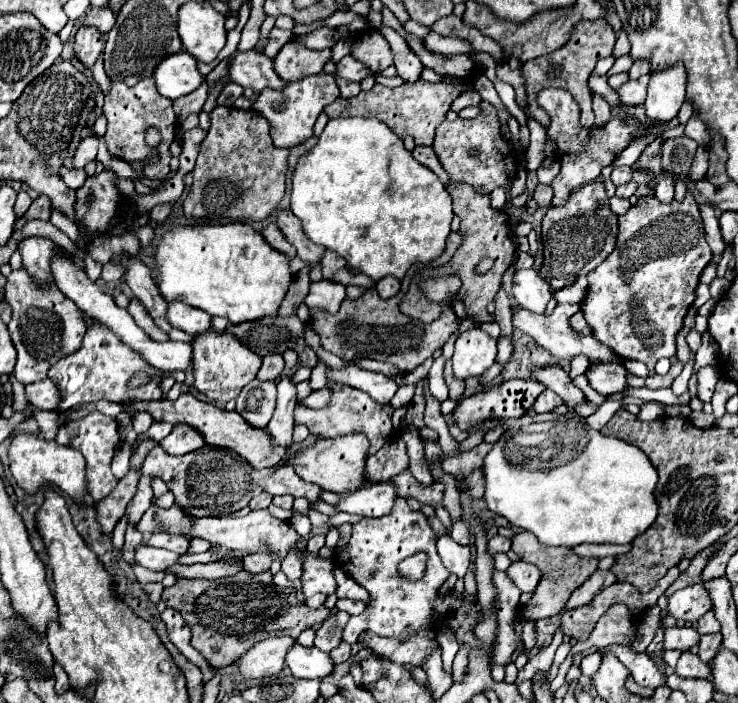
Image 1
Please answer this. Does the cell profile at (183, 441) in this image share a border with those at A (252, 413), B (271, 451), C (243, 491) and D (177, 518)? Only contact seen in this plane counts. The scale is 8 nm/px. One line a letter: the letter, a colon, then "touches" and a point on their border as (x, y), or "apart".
A: apart
B: touches (193, 428)
C: touches (179, 455)
D: apart

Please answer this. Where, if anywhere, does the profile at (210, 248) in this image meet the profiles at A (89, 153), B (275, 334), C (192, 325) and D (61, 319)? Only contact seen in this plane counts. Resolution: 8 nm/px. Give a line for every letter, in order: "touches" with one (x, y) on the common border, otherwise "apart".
A: apart
B: touches (253, 319)
C: touches (189, 305)
D: apart

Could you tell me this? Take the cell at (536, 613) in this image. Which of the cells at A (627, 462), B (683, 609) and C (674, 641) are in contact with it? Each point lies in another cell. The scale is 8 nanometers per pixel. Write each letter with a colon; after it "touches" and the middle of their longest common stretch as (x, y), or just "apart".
A: touches (543, 543)
B: apart
C: apart

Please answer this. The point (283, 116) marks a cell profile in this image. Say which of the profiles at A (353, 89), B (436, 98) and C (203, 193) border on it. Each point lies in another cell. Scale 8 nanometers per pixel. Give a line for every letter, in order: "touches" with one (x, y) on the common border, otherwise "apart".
A: touches (337, 86)
B: touches (331, 103)
C: touches (269, 129)

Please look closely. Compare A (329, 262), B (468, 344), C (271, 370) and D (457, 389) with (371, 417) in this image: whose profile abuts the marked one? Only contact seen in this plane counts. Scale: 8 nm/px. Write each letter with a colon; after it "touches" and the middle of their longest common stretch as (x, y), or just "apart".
A: apart
B: apart
C: apart
D: apart

